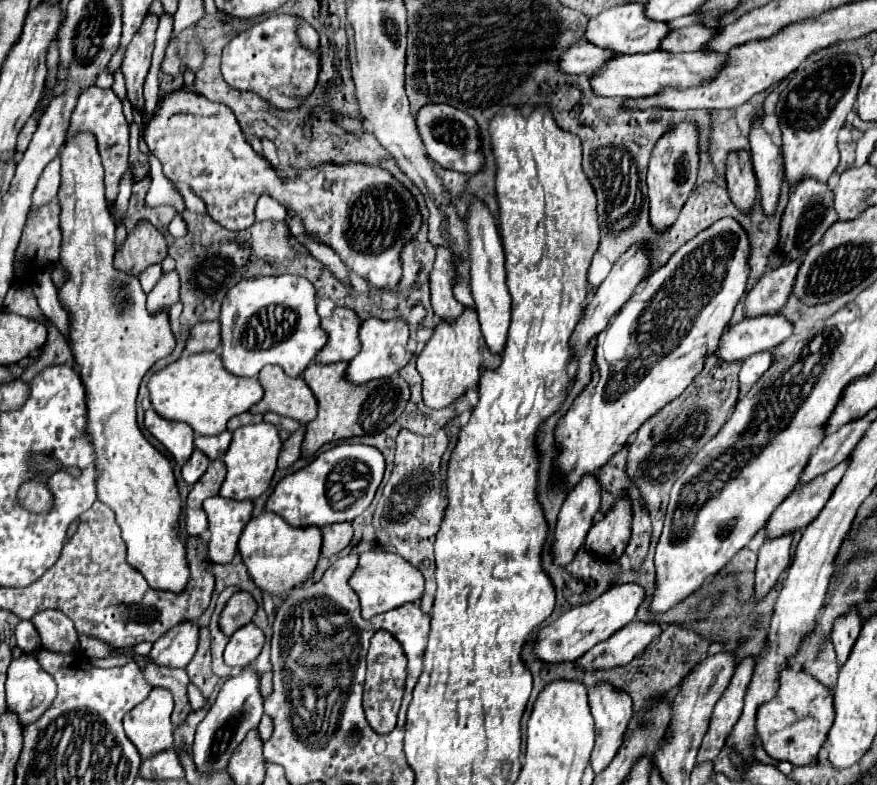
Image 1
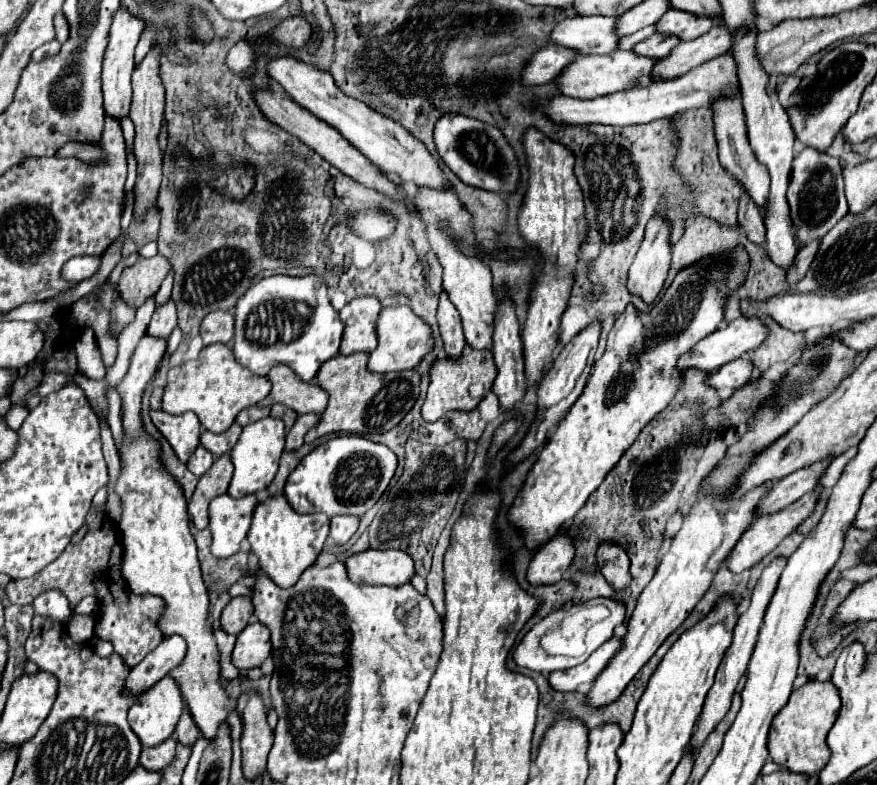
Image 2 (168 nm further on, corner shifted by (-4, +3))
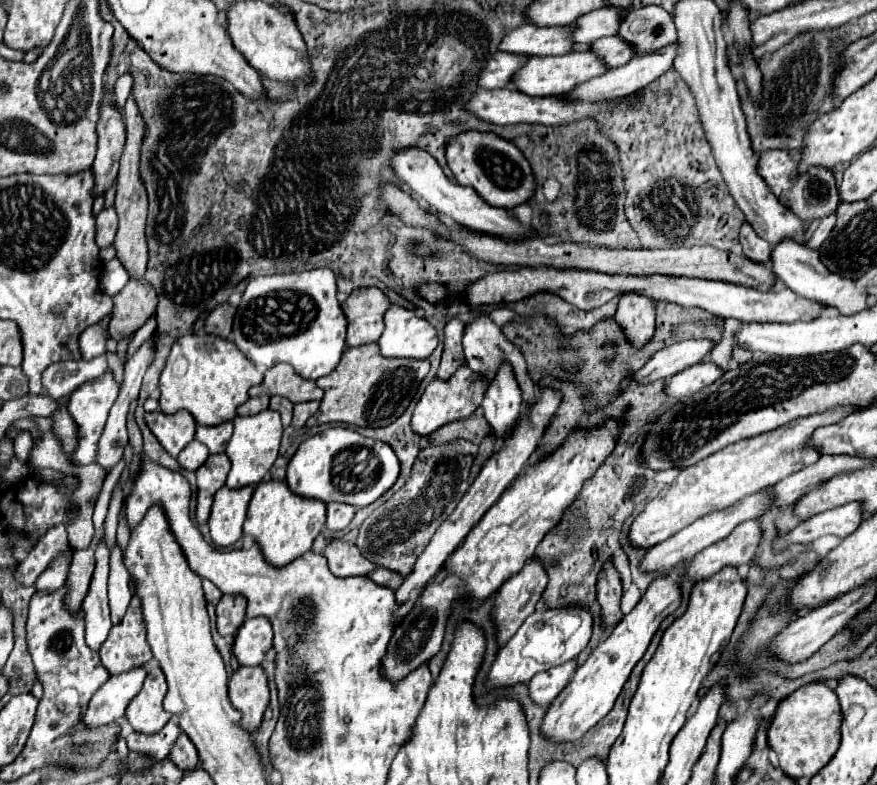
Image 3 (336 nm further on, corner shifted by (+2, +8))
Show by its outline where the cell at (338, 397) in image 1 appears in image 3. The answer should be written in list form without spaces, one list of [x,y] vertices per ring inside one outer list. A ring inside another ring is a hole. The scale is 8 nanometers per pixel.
[[[364,344],[356,348],[346,348],[342,360],[334,372],[316,380],[316,384],[326,390],[320,410],[314,416],[316,424],[344,422],[352,426],[382,428],[392,424],[408,408],[414,398],[422,378],[430,370],[428,360],[390,360],[378,350],[378,344]]]

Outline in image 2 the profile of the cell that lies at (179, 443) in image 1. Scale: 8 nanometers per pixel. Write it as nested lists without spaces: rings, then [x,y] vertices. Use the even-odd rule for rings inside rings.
[[[162,409],[150,411],[152,423],[156,429],[166,437],[166,441],[176,451],[178,459],[182,463],[188,461],[188,457],[194,453],[194,449],[200,445],[200,421],[194,413],[184,415],[168,415]]]

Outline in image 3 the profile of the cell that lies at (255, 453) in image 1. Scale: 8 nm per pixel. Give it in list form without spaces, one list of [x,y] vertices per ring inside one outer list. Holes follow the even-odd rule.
[[[262,410],[254,416],[236,416],[234,418],[234,434],[226,446],[226,454],[232,462],[232,470],[228,474],[228,488],[242,488],[242,486],[256,486],[266,472],[272,468],[274,460],[278,458],[278,446],[282,438],[282,422],[280,414],[274,410]]]

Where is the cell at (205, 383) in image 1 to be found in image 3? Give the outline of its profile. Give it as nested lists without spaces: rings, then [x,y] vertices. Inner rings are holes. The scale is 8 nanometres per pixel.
[[[212,334],[182,336],[174,342],[160,374],[160,410],[174,414],[184,408],[198,424],[216,426],[236,416],[236,408],[248,400],[248,390],[256,384],[262,384],[262,372],[238,352],[234,342]]]

